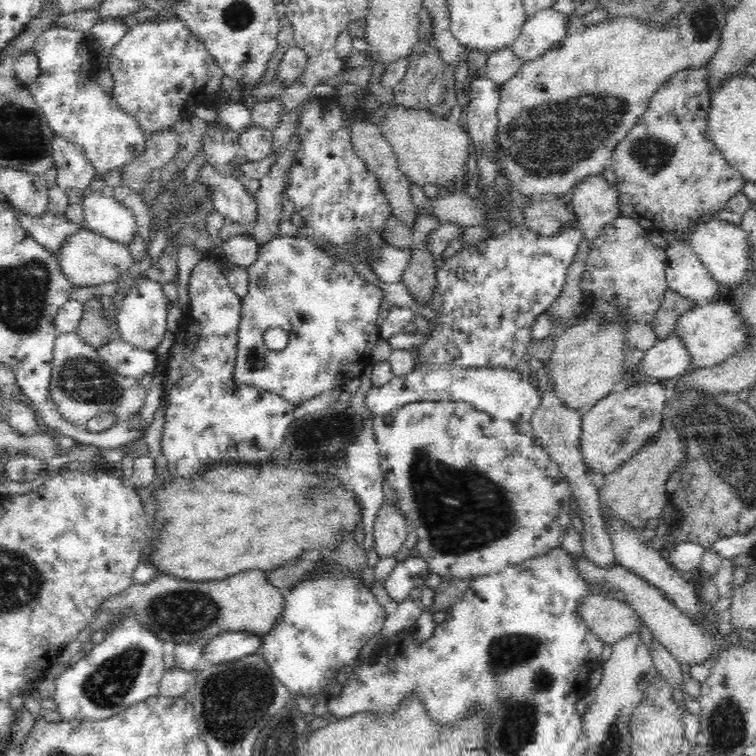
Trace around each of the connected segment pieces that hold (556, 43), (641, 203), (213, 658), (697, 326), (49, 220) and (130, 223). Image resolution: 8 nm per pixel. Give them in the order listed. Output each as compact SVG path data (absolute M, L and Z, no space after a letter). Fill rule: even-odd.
M554 8L537 11L528 19L513 51L525 61L536 60L546 51L563 45L570 17Z
M706 67L696 70L686 70L686 72L678 72L678 75L672 76L670 81L666 82L666 84L654 94L647 111L638 119L634 128L629 130L628 135L621 140L611 155L608 167L615 172L622 215L635 218L647 230L652 228L664 228L666 232L692 230L694 224L700 222L700 218L703 214L716 214L720 210L728 208L730 198L732 198L736 192L743 190L745 178L733 166L730 166L730 163L724 158L724 155L718 150L708 135L707 105L711 93L711 81L712 73L710 73L710 69Z
M244 631L214 635L203 646L202 660L210 665L238 660L242 656L259 652L260 640L260 637Z
M711 299L707 303L698 304L681 317L675 332L686 341L696 368L726 363L729 358L740 355L755 342L753 326L729 299Z
M9 198L4 203L16 213L19 226L36 242L45 246L50 252L56 252L66 236L80 231L83 227L69 221L66 217L58 217L47 210L42 214L30 214L21 208L15 208Z
M86 190L83 198L83 212L87 227L114 243L126 248L134 242L138 224L136 216L115 197L107 197L99 190Z

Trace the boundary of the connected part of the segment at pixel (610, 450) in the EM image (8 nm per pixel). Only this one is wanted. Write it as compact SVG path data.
M648 381L625 391L612 392L602 397L581 415L578 447L590 473L600 480L612 476L624 463L646 446L655 443L664 429L665 408L670 385L661 381Z

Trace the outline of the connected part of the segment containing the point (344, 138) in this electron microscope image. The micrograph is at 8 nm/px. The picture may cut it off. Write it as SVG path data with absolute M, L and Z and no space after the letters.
M313 99L303 111L300 123L304 148L291 167L285 192L295 203L295 218L305 218L304 234L322 247L321 240L325 239L346 249L346 240L354 232L364 232L368 228L381 230L386 216L392 211L391 206L376 178L354 155L351 131L342 129L336 101Z

